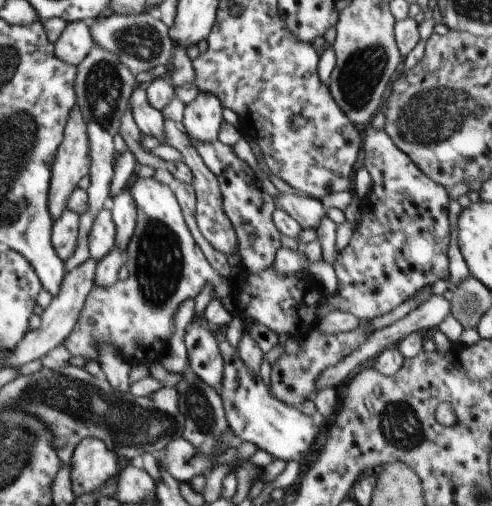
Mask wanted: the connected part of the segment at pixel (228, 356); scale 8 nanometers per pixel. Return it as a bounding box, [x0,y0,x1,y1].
[217,338,320,462]

